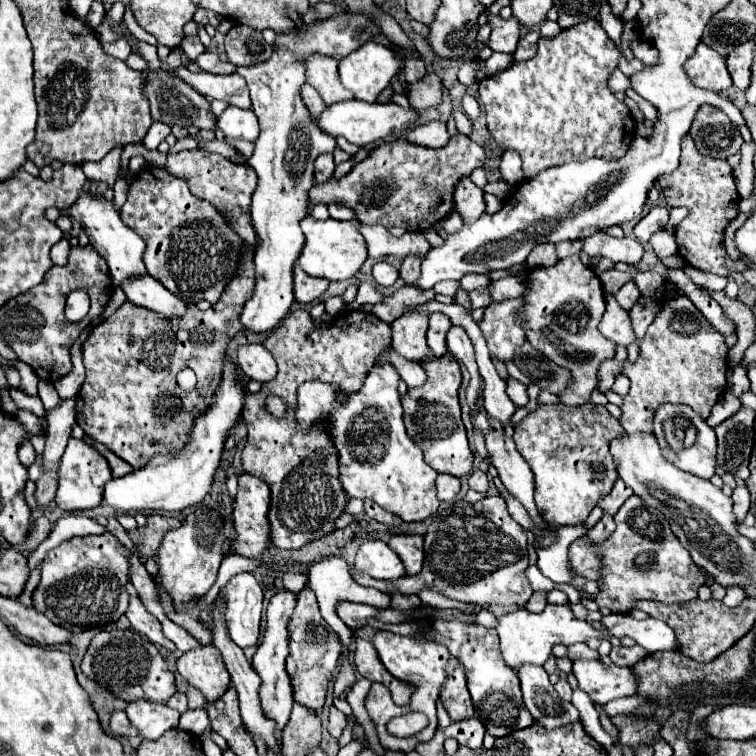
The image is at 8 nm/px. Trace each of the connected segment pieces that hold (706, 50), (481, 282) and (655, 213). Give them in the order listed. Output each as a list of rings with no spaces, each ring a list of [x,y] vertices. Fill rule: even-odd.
[[[700,42],[696,54],[686,60],[686,72],[696,86],[706,90],[724,92],[732,86],[732,78],[726,70],[726,58],[704,42]]]
[[[466,274],[466,278],[460,280],[460,284],[466,292],[474,290],[474,288],[486,288],[488,282],[490,282],[490,278],[484,276],[484,274]]]
[[[654,206],[654,208],[636,224],[634,234],[636,234],[638,240],[648,242],[654,232],[658,232],[658,230],[662,230],[662,228],[666,226],[666,222],[668,222],[668,208],[664,208],[664,206]]]

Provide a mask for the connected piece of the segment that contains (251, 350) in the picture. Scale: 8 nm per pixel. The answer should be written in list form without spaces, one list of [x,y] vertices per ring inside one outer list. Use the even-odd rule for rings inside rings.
[[[262,344],[240,346],[236,352],[236,360],[248,378],[254,378],[258,382],[268,382],[276,376],[274,356]]]

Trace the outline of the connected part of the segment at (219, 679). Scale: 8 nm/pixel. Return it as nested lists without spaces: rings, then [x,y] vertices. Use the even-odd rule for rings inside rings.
[[[212,644],[198,646],[178,658],[178,674],[194,684],[208,702],[220,698],[230,686],[230,674],[222,662],[220,650]]]

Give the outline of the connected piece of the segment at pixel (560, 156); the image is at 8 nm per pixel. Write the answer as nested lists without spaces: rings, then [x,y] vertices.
[[[586,20],[578,26],[572,26],[572,28],[566,28],[562,30],[558,36],[554,38],[540,38],[538,40],[538,54],[532,58],[532,60],[526,60],[526,62],[514,62],[512,66],[508,66],[506,70],[494,74],[494,76],[488,76],[484,80],[480,80],[480,98],[482,98],[482,104],[484,104],[484,110],[486,110],[486,122],[488,122],[488,130],[492,132],[496,144],[500,144],[504,150],[512,148],[520,154],[522,158],[522,170],[524,170],[524,178],[534,178],[538,176],[542,170],[546,168],[552,168],[552,166],[558,166],[558,164],[566,164],[566,162],[572,162],[572,160],[586,160],[586,158],[592,158],[592,156],[598,156],[598,158],[620,158],[622,154],[626,154],[630,142],[636,138],[636,130],[634,130],[634,118],[630,116],[628,108],[624,102],[618,102],[614,98],[614,94],[610,92],[608,88],[608,74],[618,66],[618,48],[616,44],[608,38],[608,34],[604,32],[604,28],[600,26],[598,20]]]

